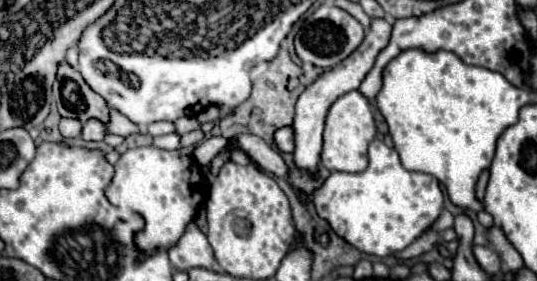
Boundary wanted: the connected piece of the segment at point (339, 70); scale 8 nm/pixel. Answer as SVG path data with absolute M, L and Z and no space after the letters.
M372 19L370 29L368 29L362 45L350 57L346 57L342 63L338 63L330 71L324 71L320 77L316 77L316 81L310 83L302 91L302 95L298 97L298 103L296 103L296 117L294 117L294 123L292 123L292 129L294 129L294 153L292 155L294 155L294 165L298 169L304 169L304 171L312 173L314 177L318 177L320 153L322 153L322 129L324 129L326 113L328 113L330 105L340 95L360 87L364 77L374 67L374 61L376 61L378 53L388 45L390 31L392 31L392 23L388 23L386 19Z

